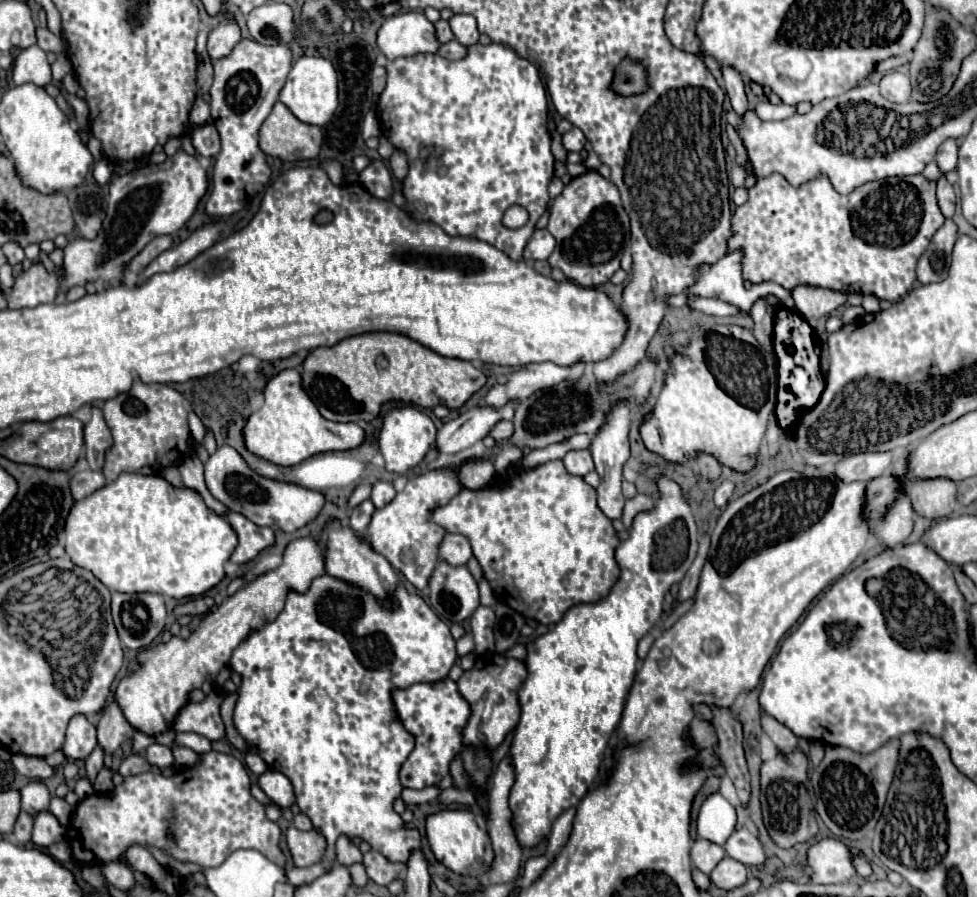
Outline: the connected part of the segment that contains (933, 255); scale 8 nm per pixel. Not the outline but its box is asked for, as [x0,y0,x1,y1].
[917,220,959,284]

